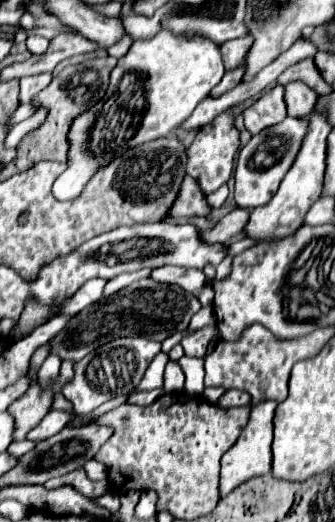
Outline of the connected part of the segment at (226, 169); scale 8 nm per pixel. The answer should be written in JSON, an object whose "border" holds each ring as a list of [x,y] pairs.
{"border":[[[223,112],[217,116],[211,124],[203,126],[193,144],[187,148],[189,152],[189,164],[187,164],[187,174],[193,176],[205,194],[215,192],[221,184],[225,184],[233,172],[233,158],[239,150],[239,132],[233,126],[233,116],[231,112]]]}

